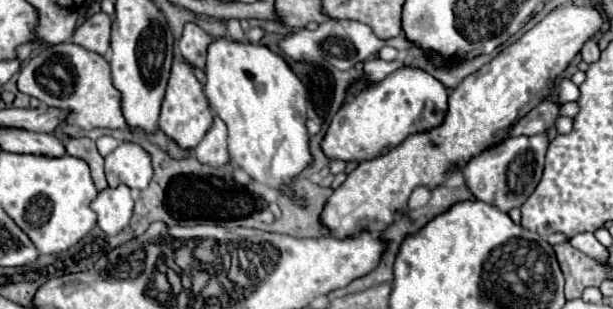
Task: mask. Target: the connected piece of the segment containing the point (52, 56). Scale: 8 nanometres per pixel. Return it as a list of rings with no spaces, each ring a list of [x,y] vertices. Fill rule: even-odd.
[[[75,43],[53,45],[41,51],[37,57],[29,59],[29,63],[19,73],[17,87],[19,91],[43,101],[47,107],[67,111],[65,125],[85,131],[95,127],[129,129],[119,109],[119,91],[113,87],[109,63],[101,55],[91,53]]]

